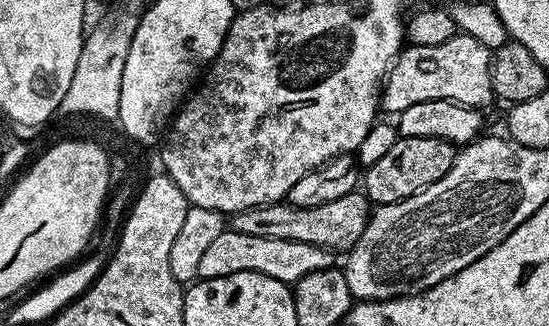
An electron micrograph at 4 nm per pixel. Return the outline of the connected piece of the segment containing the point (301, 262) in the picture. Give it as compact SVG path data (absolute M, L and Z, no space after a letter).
M227 230L219 234L219 238L215 238L215 242L211 242L211 247L203 253L203 258L199 262L199 277L210 280L223 278L227 274L258 272L292 286L299 278L315 270L332 268L334 264L334 253L327 248L311 246L311 242L291 242L283 238L255 238L251 234L239 234Z

